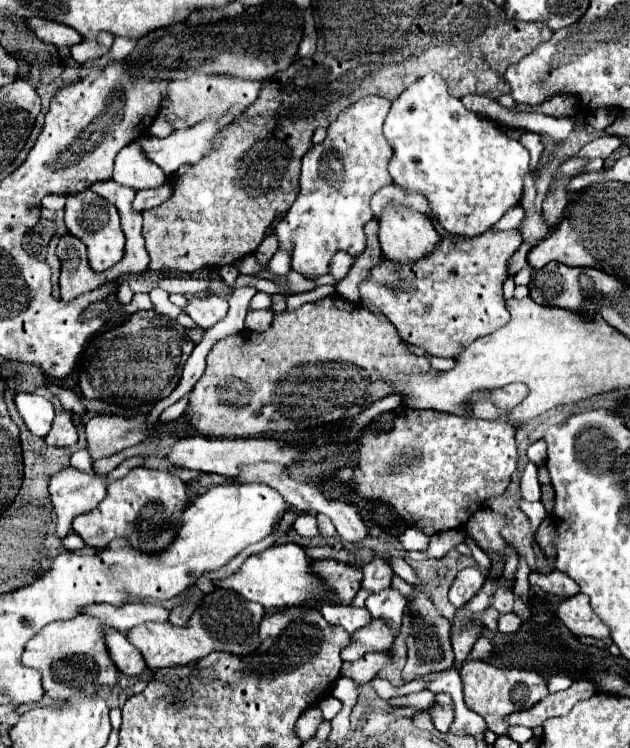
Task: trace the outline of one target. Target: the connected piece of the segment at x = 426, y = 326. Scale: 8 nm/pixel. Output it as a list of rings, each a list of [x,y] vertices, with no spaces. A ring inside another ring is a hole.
[[[441,231],[441,233],[443,233],[441,247],[439,247],[433,255],[429,255],[429,257],[425,257],[425,259],[413,263],[413,265],[399,265],[399,263],[393,263],[393,261],[385,261],[383,265],[371,269],[369,279],[359,285],[359,291],[361,291],[361,301],[367,303],[367,305],[377,307],[377,309],[397,327],[397,331],[399,331],[399,335],[403,337],[403,341],[407,341],[407,343],[411,343],[411,345],[415,345],[415,347],[421,347],[421,349],[425,349],[429,355],[435,355],[435,357],[457,357],[457,355],[459,355],[467,345],[471,345],[475,339],[493,333],[495,329],[499,329],[501,325],[505,325],[505,323],[509,321],[509,311],[507,311],[505,299],[503,299],[503,283],[505,283],[505,279],[507,279],[507,259],[519,249],[519,245],[521,245],[523,239],[521,239],[521,235],[519,235],[517,231],[487,231],[485,235],[479,235],[477,239],[461,239],[461,237],[447,235],[445,231]]]

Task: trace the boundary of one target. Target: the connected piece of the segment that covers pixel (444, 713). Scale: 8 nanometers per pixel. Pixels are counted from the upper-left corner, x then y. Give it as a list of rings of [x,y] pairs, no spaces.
[[[437,693],[435,695],[435,705],[433,707],[427,707],[423,711],[429,711],[431,715],[431,721],[435,725],[437,731],[449,731],[451,723],[453,723],[453,699],[449,693]]]

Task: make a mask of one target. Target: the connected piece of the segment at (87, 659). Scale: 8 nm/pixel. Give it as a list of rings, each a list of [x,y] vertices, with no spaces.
[[[77,615],[71,621],[49,623],[27,643],[23,663],[41,671],[45,693],[55,701],[65,703],[73,695],[101,693],[103,689],[111,689],[113,685],[117,685],[117,679],[121,675],[111,661],[105,645],[105,631],[109,629],[111,627],[107,623],[89,615]]]

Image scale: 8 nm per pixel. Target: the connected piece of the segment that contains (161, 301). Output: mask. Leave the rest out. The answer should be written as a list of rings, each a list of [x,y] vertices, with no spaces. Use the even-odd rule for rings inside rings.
[[[155,288],[149,293],[149,296],[152,303],[155,303],[155,311],[157,311],[157,313],[165,313],[165,315],[169,315],[171,319],[177,319],[177,315],[183,313],[183,307],[173,305],[166,291]]]

